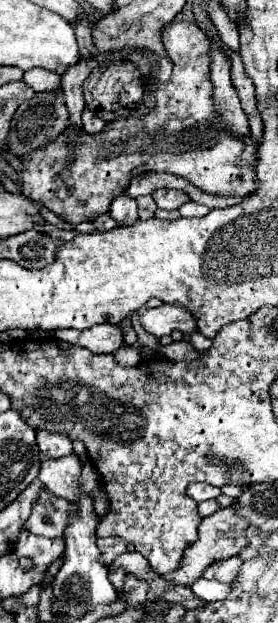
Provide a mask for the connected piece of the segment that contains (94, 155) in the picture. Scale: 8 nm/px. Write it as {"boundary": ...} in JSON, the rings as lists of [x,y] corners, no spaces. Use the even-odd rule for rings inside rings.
{"boundary":[[[189,22],[171,24],[163,30],[163,45],[173,60],[173,76],[171,82],[157,84],[155,96],[157,106],[143,118],[119,118],[107,122],[105,128],[97,134],[79,132],[79,148],[75,148],[75,156],[67,152],[67,136],[59,134],[55,142],[29,152],[29,156],[21,156],[23,170],[17,172],[21,180],[21,192],[35,202],[41,202],[57,216],[63,216],[69,224],[77,226],[81,222],[93,222],[97,216],[109,210],[109,204],[115,196],[127,190],[133,176],[143,172],[169,172],[181,178],[187,178],[199,190],[219,196],[249,196],[259,188],[255,184],[255,152],[257,144],[249,136],[247,140],[239,140],[239,136],[231,136],[227,132],[221,116],[213,108],[213,84],[209,80],[209,52],[211,42],[207,36]]]}

